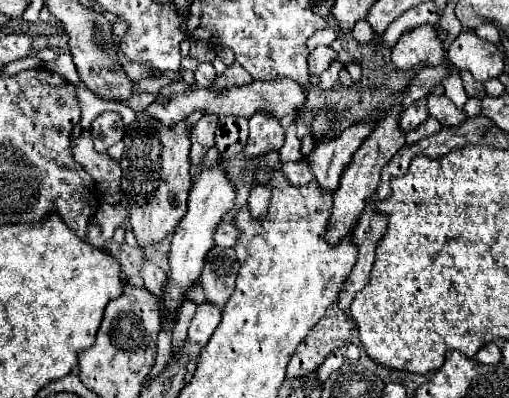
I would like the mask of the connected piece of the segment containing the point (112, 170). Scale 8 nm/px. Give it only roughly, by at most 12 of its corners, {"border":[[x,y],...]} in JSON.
{"border":[[90,130],[72,140],[72,156],[106,198],[120,198],[122,168],[94,150]]}

